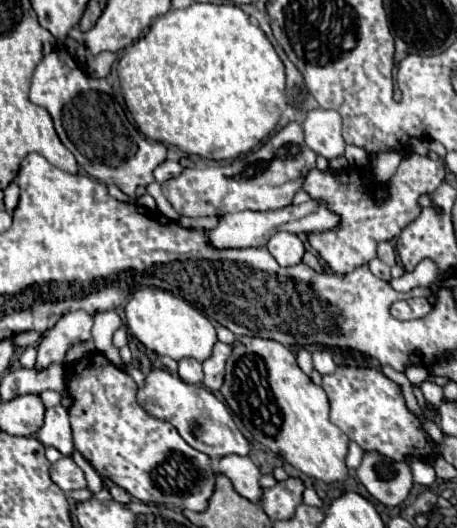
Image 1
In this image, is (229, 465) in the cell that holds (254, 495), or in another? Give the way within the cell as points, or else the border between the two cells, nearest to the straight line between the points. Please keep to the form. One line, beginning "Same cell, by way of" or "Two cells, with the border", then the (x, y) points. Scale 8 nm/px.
Same cell, by way of (253, 486)

